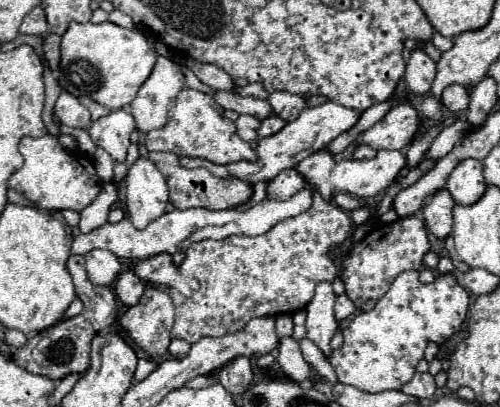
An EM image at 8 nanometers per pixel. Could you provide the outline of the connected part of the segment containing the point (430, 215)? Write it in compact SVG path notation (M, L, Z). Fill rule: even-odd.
M438 189L430 201L424 207L424 221L436 237L444 239L452 231L452 209L454 209L454 199L446 189Z

